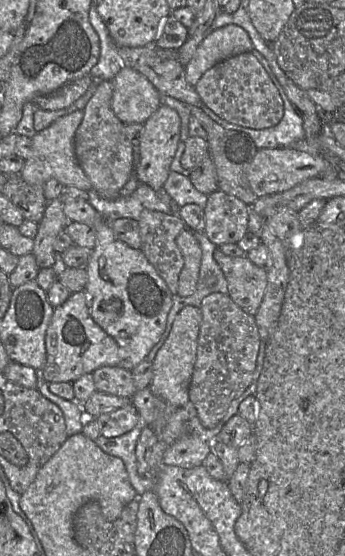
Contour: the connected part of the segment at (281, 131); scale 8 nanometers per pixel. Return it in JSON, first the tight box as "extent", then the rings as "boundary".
{"extent":[200,50,305,149],"boundary":[[[252,50],[254,56],[262,64],[271,80],[273,80],[284,104],[284,116],[282,120],[274,127],[256,130],[250,129],[235,124],[228,123],[215,115],[204,104],[200,109],[215,123],[220,125],[226,130],[239,131],[247,134],[254,142],[257,149],[281,149],[291,148],[296,142],[305,139],[305,131],[303,129],[303,121],[301,117],[296,113],[295,108],[290,102],[284,88],[276,78],[270,68],[268,68],[266,58],[258,52],[258,50]]]}

